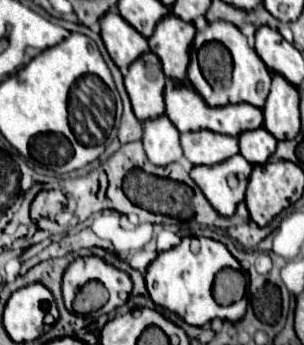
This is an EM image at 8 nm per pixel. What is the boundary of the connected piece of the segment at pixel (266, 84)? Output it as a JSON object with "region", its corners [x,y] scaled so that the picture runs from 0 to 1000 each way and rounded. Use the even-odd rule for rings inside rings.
{"region":[[[704,61],[704,67],[684,67],[684,78],[671,90],[651,90],[645,107],[638,107],[638,142],[658,142],[671,125],[684,119],[717,119],[730,130],[743,130],[743,142],[757,148],[763,171],[770,171],[770,217],[763,217],[763,246],[757,246],[757,264],[750,264],[750,281],[678,281],[684,293],[697,293],[691,304],[697,310],[737,310],[737,304],[776,304],[776,299],[822,299],[849,316],[868,310],[875,299],[875,281],[882,281],[882,264],[888,264],[888,206],[882,194],[862,183],[862,171],[842,159],[842,148],[816,130],[809,107],[789,96],[789,84],[763,67],[743,67],[743,61]]]}

